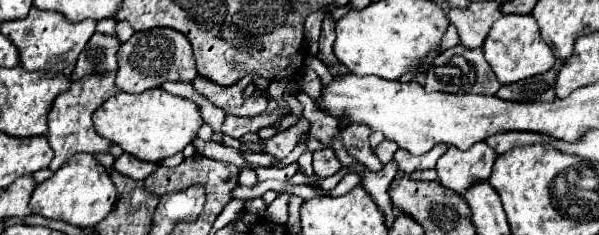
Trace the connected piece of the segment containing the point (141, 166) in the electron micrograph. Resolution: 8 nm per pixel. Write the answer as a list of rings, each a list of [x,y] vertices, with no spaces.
[[[121,153],[115,163],[113,163],[113,169],[115,171],[121,171],[123,175],[127,177],[133,177],[133,179],[145,179],[149,173],[153,173],[159,165],[157,163],[143,163],[139,159],[135,159],[133,155],[129,153]]]

